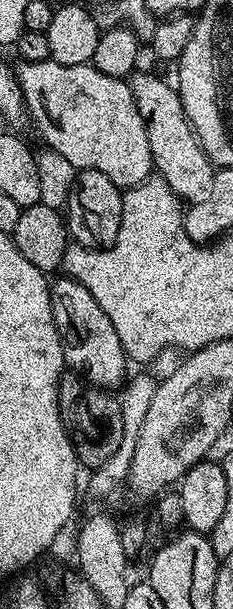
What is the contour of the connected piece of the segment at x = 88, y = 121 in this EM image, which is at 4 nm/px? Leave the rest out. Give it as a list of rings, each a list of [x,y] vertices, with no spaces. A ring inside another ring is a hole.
[[[53,59],[45,62],[22,62],[18,65],[17,75],[26,115],[31,116],[37,131],[43,140],[64,160],[72,164],[72,169],[97,170],[105,174],[105,178],[117,185],[120,190],[134,188],[152,175],[151,151],[149,150],[149,134],[145,130],[145,122],[141,118],[141,110],[137,110],[137,102],[133,102],[130,83],[126,79],[109,78],[109,74],[101,74],[94,64],[58,64]]]

